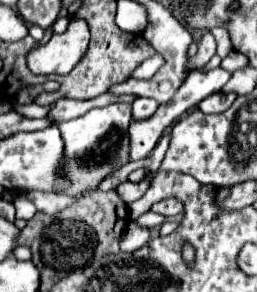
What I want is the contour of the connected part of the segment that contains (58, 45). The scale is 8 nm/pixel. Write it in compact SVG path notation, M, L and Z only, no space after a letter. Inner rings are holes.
M71 17L69 27L61 35L51 35L45 51L31 51L27 65L35 75L67 75L87 53L89 27L85 19Z

